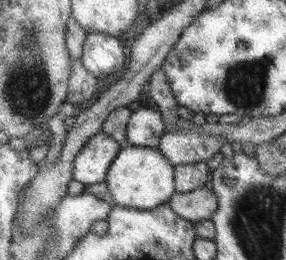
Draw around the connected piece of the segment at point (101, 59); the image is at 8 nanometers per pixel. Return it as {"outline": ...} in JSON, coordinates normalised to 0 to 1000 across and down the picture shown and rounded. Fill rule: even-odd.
{"outline":[[[304,127],[280,238],[336,300],[364,300],[434,269],[430,169],[441,142],[395,142],[364,127]]]}

